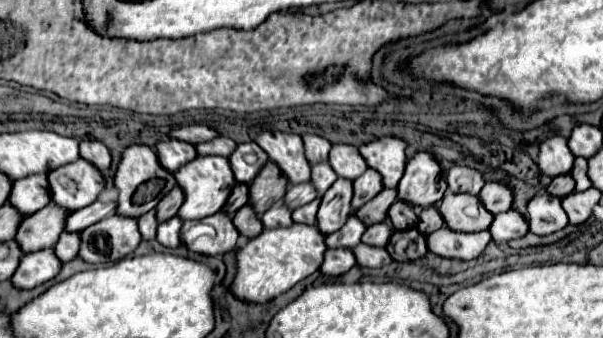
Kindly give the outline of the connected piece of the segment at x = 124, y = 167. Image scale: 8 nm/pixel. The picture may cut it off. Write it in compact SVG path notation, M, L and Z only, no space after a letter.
M130 145L124 149L122 153L122 159L118 163L118 169L116 169L116 177L114 177L114 183L116 187L120 189L120 197L118 197L118 207L116 207L116 213L118 215L126 215L126 217L140 217L144 215L146 211L154 209L158 199L150 201L150 203L144 203L144 205L134 205L132 203L132 195L136 191L136 187L152 177L160 177L166 181L166 187L164 187L164 193L168 193L174 185L176 185L176 179L172 173L168 173L152 147L148 145Z

